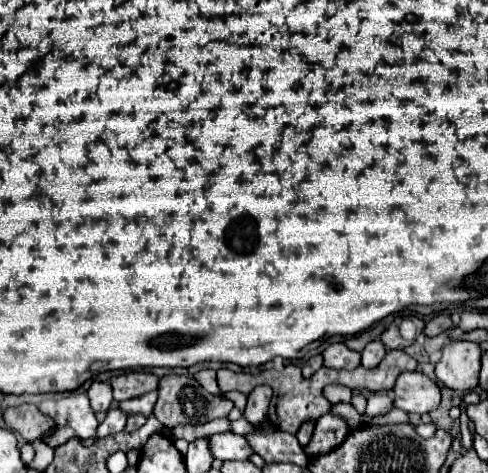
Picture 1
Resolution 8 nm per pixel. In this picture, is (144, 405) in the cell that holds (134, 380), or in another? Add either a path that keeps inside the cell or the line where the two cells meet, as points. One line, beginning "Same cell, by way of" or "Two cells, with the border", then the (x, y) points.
Two cells, with the border (120, 404), (123, 401), (128, 401), (129, 399), (134, 399), (135, 397), (140, 397), (144, 394), (149, 394), (150, 392), (158, 390)

